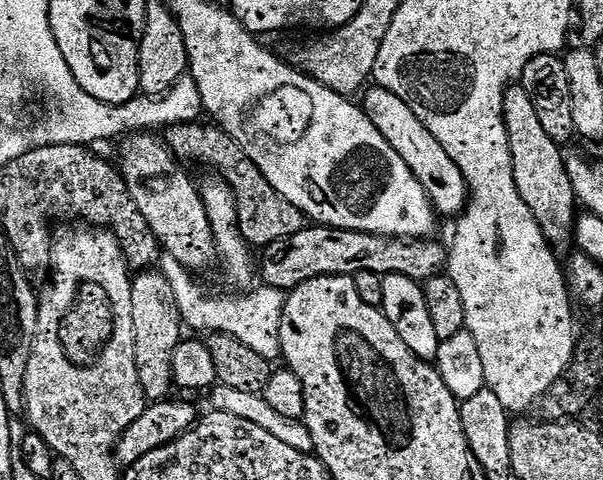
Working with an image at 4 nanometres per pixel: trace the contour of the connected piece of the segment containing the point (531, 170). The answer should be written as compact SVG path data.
M516 83L508 88L503 114L513 155L513 179L517 183L517 191L521 191L525 207L533 211L533 219L537 219L545 239L556 254L570 254L575 245L577 202L573 183L569 183L564 150L553 139L549 139L549 134L545 132L541 119L537 119L537 111L522 84Z

